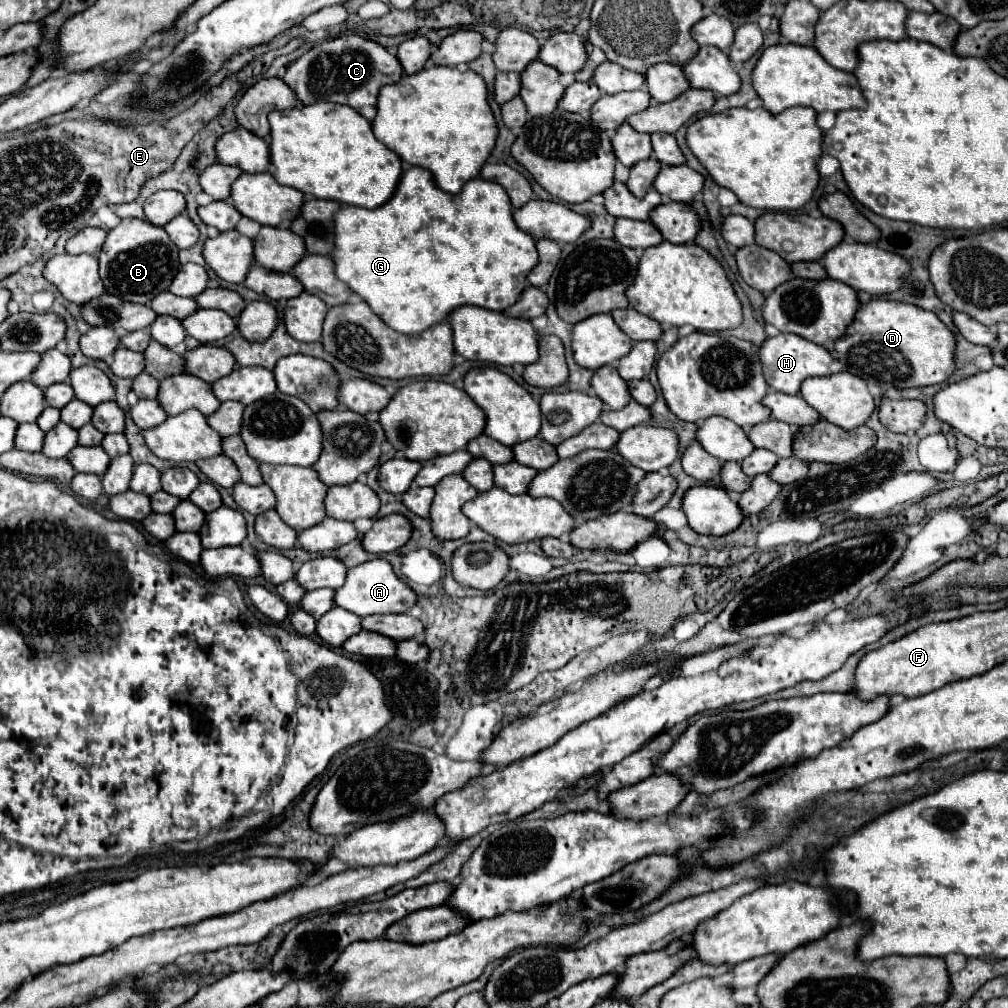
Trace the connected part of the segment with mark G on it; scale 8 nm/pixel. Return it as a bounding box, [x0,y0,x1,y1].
[335,167,537,335]

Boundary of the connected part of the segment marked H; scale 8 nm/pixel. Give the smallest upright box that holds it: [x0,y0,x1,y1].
[759,333,833,395]

